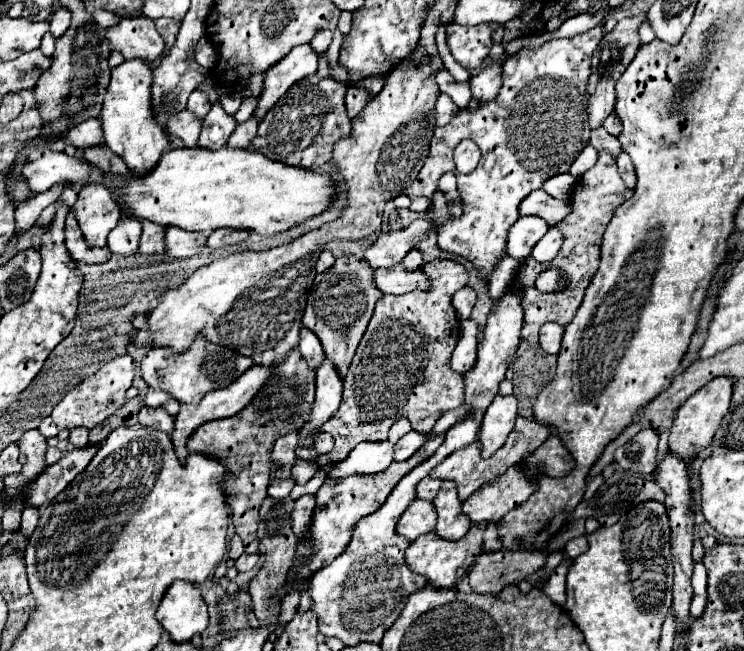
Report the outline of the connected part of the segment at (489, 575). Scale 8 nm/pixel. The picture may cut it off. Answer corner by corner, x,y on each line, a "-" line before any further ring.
498,550
492,554
480,554
468,578
472,592
498,596
506,586
518,586
518,582
538,572
544,564
546,554
542,550

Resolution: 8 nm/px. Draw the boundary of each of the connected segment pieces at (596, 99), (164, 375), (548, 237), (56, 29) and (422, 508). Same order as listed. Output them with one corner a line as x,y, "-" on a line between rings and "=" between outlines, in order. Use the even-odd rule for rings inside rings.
600,78
596,92
590,96
590,104
588,104
590,128
602,126
602,122
614,112
614,106
616,106
616,82
608,78
=
196,336
192,348
184,354
174,354
170,348
150,348
140,364
140,370
144,382
150,388
162,388
182,404
198,404
206,392
216,388
226,388
236,378
240,378
252,364
254,362
250,358
234,352
226,358
226,350
208,344
202,336
=
550,228
544,238
534,246
532,250
532,258
536,258
538,262
550,262
552,258
556,258
556,254
560,252
564,242
564,236
558,228
=
58,8
54,14
52,14
52,20
50,20
50,34
54,38
60,38
70,26
70,10
68,8
=
414,500
408,506
408,510
400,516
396,524
396,532
412,542
422,534
432,532
434,526
436,526
436,510
432,508
432,502

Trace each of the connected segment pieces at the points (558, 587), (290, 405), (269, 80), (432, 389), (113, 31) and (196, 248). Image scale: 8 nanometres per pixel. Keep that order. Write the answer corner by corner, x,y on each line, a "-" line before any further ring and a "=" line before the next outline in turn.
564,556
564,560
560,562
560,566
552,572
552,576
550,576
550,580
546,582
546,586
542,588
548,596
550,596
550,600
554,602
554,604
558,604
558,606
562,606
564,604
564,590
566,590
566,574
568,574
568,568
572,566
572,558
568,558
568,556
=
298,348
290,352
290,356
272,368
272,408
262,410
262,402
268,400
264,396
254,398
244,410
240,410
236,416
212,420
202,426
202,434
194,434
188,450
196,454
206,454
226,468
226,478
222,482
222,490
226,496
230,496
230,510
232,510
232,522
236,528
236,534
244,542
244,550
248,554
258,552
258,510
260,504
266,498
266,488
270,484
270,452
274,448
276,438
298,432
304,426
304,420
308,420
308,412
312,412
312,400
316,390
316,370
308,368
308,362
300,356
=
310,44
292,48
280,62
276,62
274,66
270,66
266,70
262,92
258,96
258,104
256,104
252,116
260,122
264,112
268,112
268,108
272,108
272,104
276,104
276,100
294,82
316,74
316,64
318,64
318,56
310,48
=
434,260
422,268
428,278
432,280
432,290
422,292
414,290
402,296
384,296
378,300
374,316
368,324
368,330
352,358
352,364
348,368
348,376
344,378
344,396
342,404
322,426
320,432
328,432
334,438
334,448
328,454
316,454
314,448
314,436
312,444
308,448
296,446
296,456
306,462
316,462
318,466
324,466
328,462
340,462
348,458
348,452
360,442
380,442
388,438
388,430
398,418
408,418
412,424
412,430
420,434
430,434
436,420
452,410
464,404
464,376
454,372
450,368
450,356
456,348
458,336
460,336
460,320
456,318
456,312
452,308
452,296
456,290
464,288
468,282
468,272
462,264
454,260
=
146,16
138,18
122,18
116,26
106,30
106,38
110,48
122,52
126,60
146,60
154,62
164,54
164,40
154,28
154,20
=
168,228
166,230
166,256
170,258
188,258
198,254
206,246
206,234
202,232
188,232
182,228

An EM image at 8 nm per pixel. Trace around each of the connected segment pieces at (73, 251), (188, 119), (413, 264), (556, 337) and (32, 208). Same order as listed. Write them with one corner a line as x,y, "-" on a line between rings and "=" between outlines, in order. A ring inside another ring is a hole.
70,212
68,218
66,218
66,248
70,252
70,256
78,262
84,262
84,264
102,264
110,258
112,252
108,252
108,246
104,248
92,248
86,244
80,228
78,228
78,222
74,218
74,214
=
182,110
180,114
176,114
176,116
172,116
168,120
168,128
166,130
170,134
178,136
180,140
184,140
184,144
188,148
192,148
198,142
198,136
200,136
200,130
202,130
202,122
196,116
192,116
192,112
=
412,248
412,252
408,252
406,254
406,258
404,258
404,268
406,270
418,270
418,268
422,268
424,266
424,260
422,260
422,252
418,250
418,248
=
556,322
544,324
542,330
540,330
540,346
548,354
558,354
560,352
560,344
562,344
562,334
564,334
564,326
560,326
=
54,184
48,192
34,194
32,198
18,204
18,208
16,208
16,232
26,232
32,226
36,226
36,220
40,218
40,212
44,208
48,208
50,204
54,204
60,198
64,188
66,188
66,184
58,184
58,186

